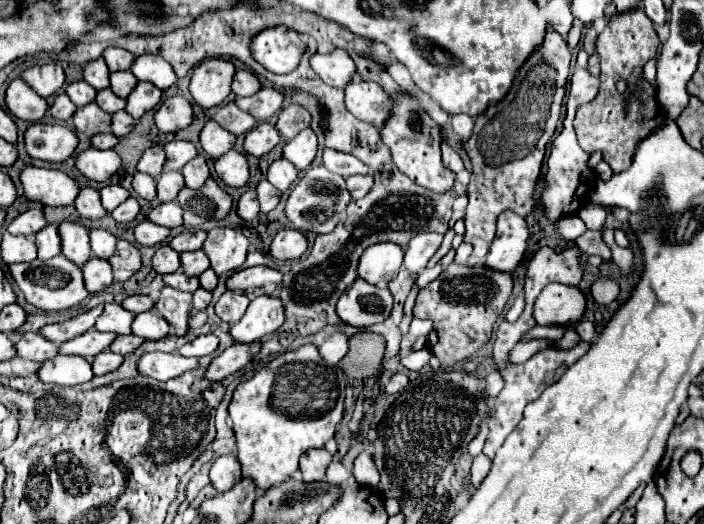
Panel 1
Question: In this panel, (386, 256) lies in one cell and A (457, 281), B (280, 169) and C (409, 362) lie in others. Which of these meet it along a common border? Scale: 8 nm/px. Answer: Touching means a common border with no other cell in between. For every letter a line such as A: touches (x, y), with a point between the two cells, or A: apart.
A: apart
B: apart
C: apart

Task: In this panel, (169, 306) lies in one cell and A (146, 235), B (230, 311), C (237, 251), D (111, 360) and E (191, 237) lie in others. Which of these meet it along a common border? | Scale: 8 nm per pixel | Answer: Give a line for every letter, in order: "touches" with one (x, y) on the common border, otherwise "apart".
A: apart
B: apart
C: apart
D: apart
E: apart

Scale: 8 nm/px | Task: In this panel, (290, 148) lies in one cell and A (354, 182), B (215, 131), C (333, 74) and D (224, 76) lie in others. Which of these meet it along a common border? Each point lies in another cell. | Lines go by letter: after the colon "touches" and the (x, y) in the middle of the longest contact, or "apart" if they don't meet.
A: apart
B: apart
C: apart
D: apart

